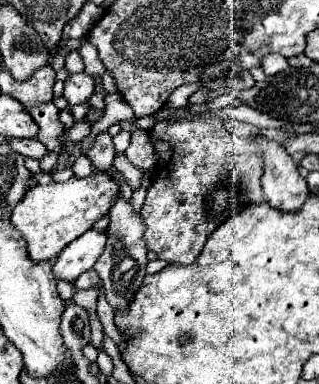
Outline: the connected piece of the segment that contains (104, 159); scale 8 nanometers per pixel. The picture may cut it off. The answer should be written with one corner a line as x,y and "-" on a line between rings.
108,132
100,134
96,138
96,144
90,148
90,152
86,154
92,160
92,166
98,170
108,170
112,160
114,160
114,144
112,144
112,136

